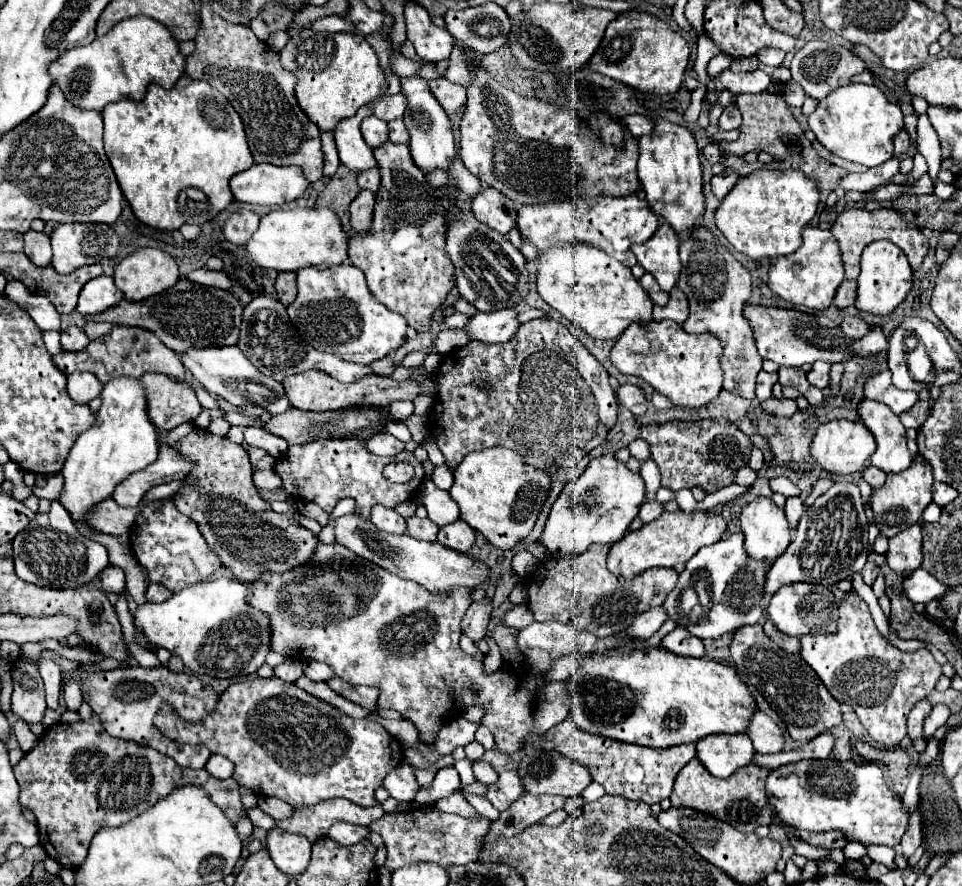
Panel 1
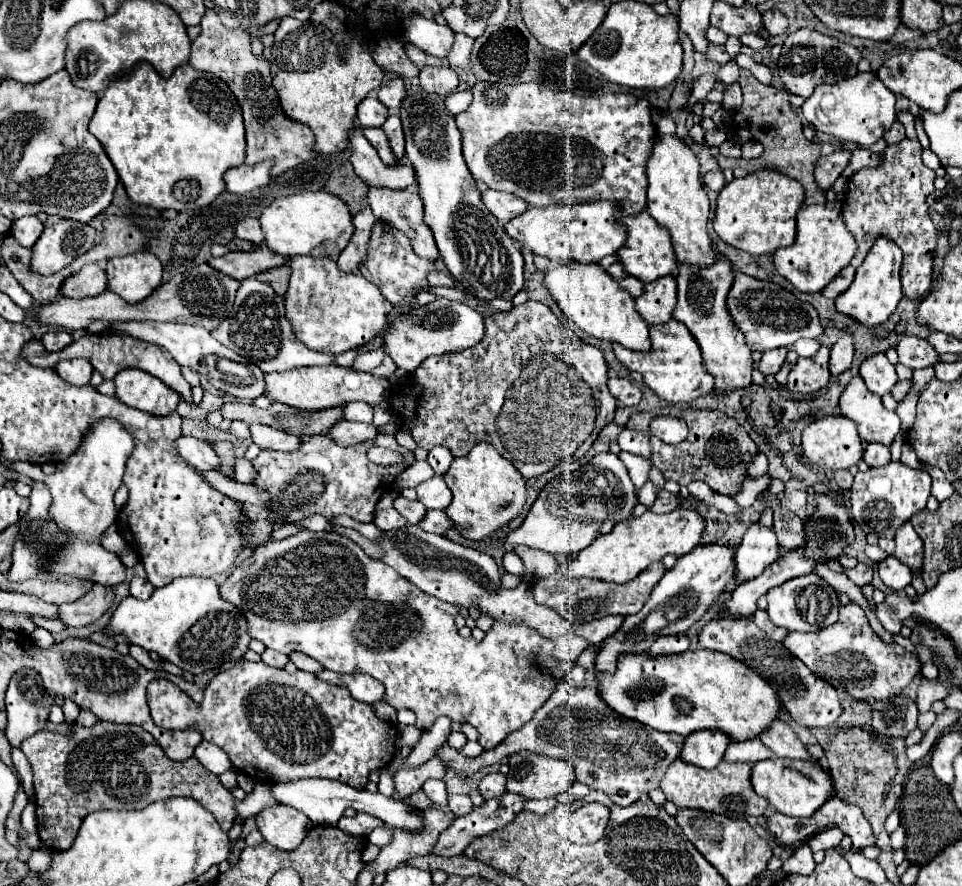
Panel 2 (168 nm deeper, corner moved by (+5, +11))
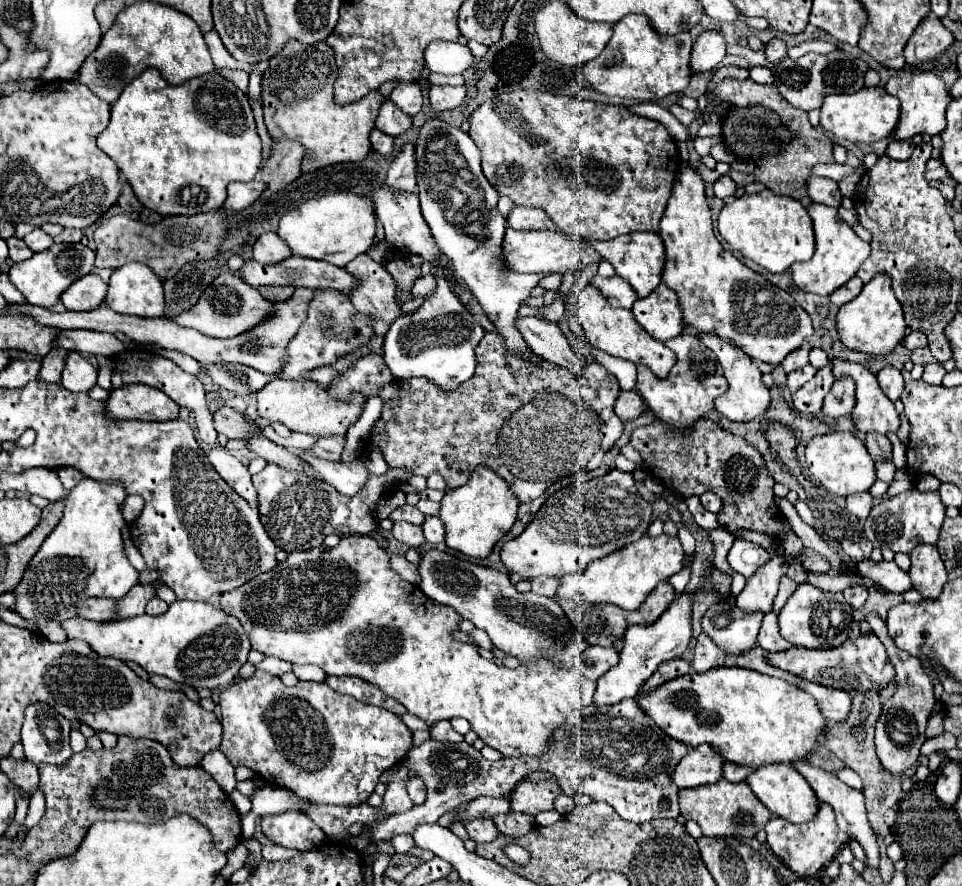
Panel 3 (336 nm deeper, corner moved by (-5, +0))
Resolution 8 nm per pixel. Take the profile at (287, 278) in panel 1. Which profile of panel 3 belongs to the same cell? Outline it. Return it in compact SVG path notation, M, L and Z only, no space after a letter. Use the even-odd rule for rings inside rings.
M260 287L258 291L260 291L268 301L272 301L272 303L286 301L286 299L290 299L292 293L294 293L292 287Z

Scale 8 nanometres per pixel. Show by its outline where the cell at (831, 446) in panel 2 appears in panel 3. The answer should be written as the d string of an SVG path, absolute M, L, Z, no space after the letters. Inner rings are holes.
M828 433L828 435L818 435L806 445L806 465L810 473L834 495L854 495L868 491L872 483L876 481L876 471L874 471L874 461L866 451L864 441L856 433Z

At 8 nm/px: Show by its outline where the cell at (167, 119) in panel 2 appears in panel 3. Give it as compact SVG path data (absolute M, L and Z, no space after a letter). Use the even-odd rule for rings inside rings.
M146 69L144 73L140 73L130 85L124 87L122 95L118 97L118 101L112 105L112 115L110 115L110 125L100 133L98 137L98 147L108 155L112 157L112 161L118 165L120 173L128 179L128 183L132 185L138 201L150 209L150 211L156 211L160 215L198 215L198 213L204 213L204 211L212 211L212 209L220 209L222 203L226 201L226 185L230 181L252 181L254 175L258 173L260 169L260 161L262 161L262 145L260 145L260 137L256 133L256 123L254 123L254 115L252 115L252 109L250 109L250 103L246 99L246 95L228 79L224 79L220 73L212 71L212 73L206 73L202 77L194 77L192 81L186 81L178 87L166 83L160 73L156 69Z

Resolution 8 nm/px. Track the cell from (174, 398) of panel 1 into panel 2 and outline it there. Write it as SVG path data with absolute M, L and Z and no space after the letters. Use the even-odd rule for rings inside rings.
M138 368L118 372L114 384L116 384L116 398L120 402L124 402L130 408L156 416L168 416L170 412L176 410L178 402L182 400L178 392L174 392L170 386L164 386L162 380Z

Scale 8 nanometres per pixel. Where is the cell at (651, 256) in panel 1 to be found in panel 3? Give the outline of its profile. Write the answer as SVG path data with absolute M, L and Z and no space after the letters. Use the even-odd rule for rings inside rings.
M636 231L636 233L620 235L612 241L596 241L596 239L580 239L580 237L574 237L574 239L588 243L590 247L594 247L594 251L598 251L602 255L602 259L610 261L616 269L616 275L620 275L624 281L628 281L638 297L648 297L652 293L652 289L660 285L660 281L662 281L660 275L664 269L664 243L662 243L660 235Z

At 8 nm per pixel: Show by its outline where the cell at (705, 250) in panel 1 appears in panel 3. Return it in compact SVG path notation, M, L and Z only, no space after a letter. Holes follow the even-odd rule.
M698 333L698 337L702 339L702 343L712 349L718 355L718 361L724 369L724 377L728 381L728 391L724 395L720 395L714 403L716 403L716 411L722 413L726 419L730 421L752 421L756 417L760 417L762 413L766 413L766 409L770 407L770 391L768 387L762 383L762 373L756 367L756 363L740 349L736 349L730 343L724 343L722 339L718 339L716 335L706 335L706 333Z

